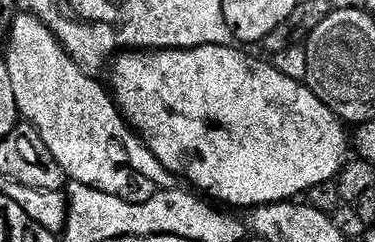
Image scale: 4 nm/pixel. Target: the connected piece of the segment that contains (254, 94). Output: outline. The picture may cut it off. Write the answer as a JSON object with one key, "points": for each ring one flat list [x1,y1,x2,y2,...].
{"points":[[205,45,196,49,164,49,161,51,126,51,114,65,114,85,112,84,112,96,114,104,118,106,122,116,125,117,131,129,141,137,143,143,164,163,164,167,175,178,187,177,198,189,207,193,207,198,215,197,218,201,227,201,230,205,246,205,245,207,257,207,271,205,273,201,289,201,301,198,301,193,314,189,317,185,326,185,335,180,348,161,346,152,351,152,352,141,346,137,347,126,338,120,338,116,332,112,320,99,316,99,314,92,303,82,296,79,288,79,288,75,280,75,269,60,257,61,246,53,237,53,230,45]]}

